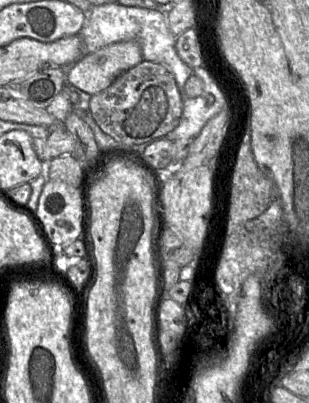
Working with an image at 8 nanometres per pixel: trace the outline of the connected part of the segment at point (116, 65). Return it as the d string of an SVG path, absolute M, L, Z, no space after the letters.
M137 41L117 42L81 57L71 66L66 82L94 95L141 61L143 57Z

